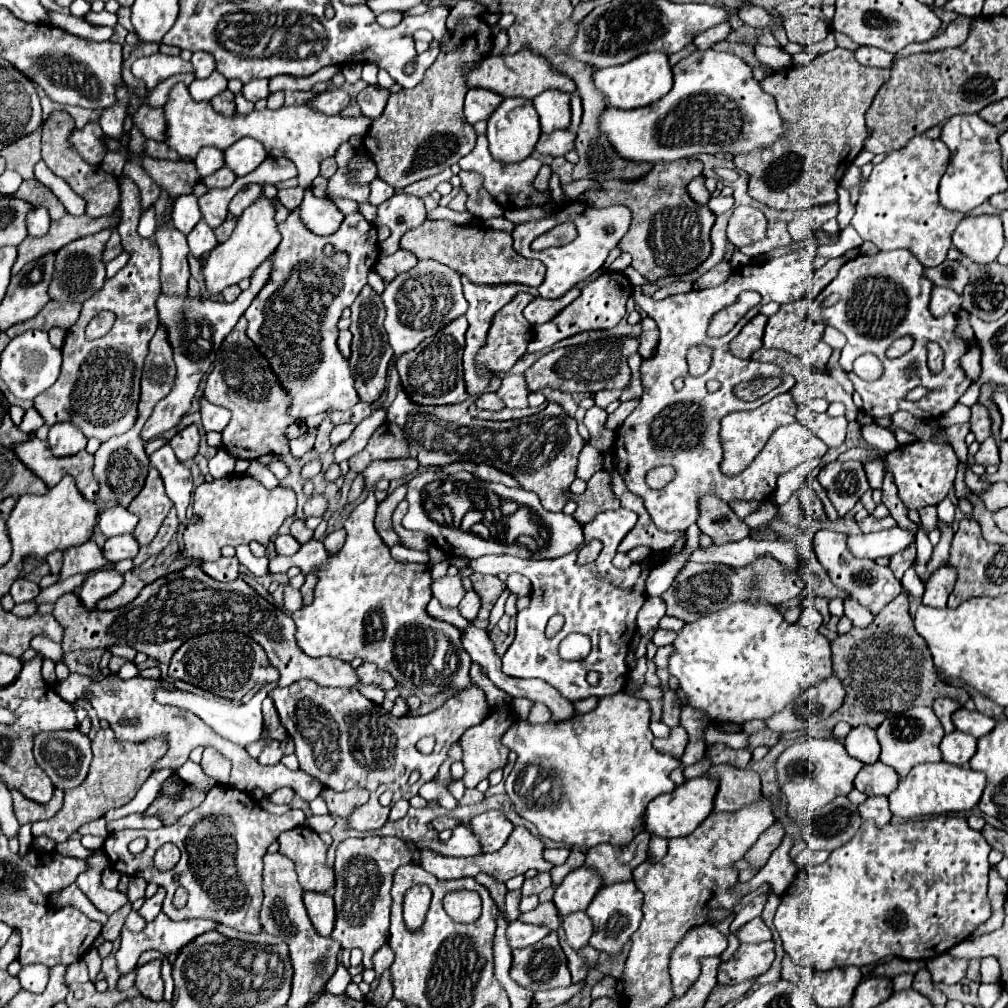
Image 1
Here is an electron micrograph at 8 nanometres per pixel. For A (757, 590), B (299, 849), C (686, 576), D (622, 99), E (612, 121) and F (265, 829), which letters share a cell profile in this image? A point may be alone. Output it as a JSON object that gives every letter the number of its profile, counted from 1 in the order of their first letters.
{"A":1,"B":2,"C":1,"D":3,"E":4,"F":5}

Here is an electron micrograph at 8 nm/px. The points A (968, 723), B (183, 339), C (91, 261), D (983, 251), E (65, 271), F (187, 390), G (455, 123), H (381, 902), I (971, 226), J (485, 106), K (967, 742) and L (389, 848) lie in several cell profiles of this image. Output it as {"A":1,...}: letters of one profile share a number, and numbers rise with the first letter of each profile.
{"A":1,"B":2,"C":3,"D":4,"E":3,"F":2,"G":5,"H":6,"I":4,"J":7,"K":8,"L":6}

